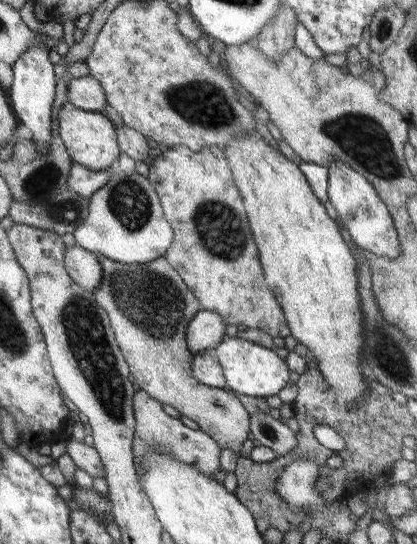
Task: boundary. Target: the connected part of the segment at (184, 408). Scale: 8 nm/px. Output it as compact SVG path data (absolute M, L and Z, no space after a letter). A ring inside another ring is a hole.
M100 255L96 257L102 268L102 277L98 287L94 287L91 294L97 305L108 315L118 350L128 364L129 374L134 377L133 383L136 389L146 392L152 399L169 405L180 412L180 415L194 421L198 429L214 439L220 449L230 449L235 455L241 455L242 442L248 439L248 412L244 410L233 392L225 388L208 387L192 377L190 362L194 354L191 354L186 347L186 328L195 318L195 314L201 310L194 294L190 293L180 276L171 269L163 257L146 263L130 264L118 263Z

